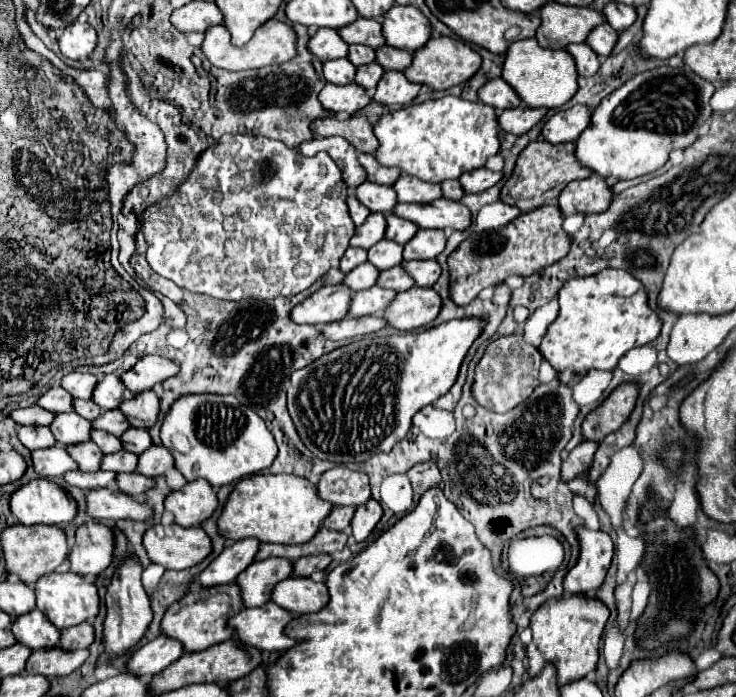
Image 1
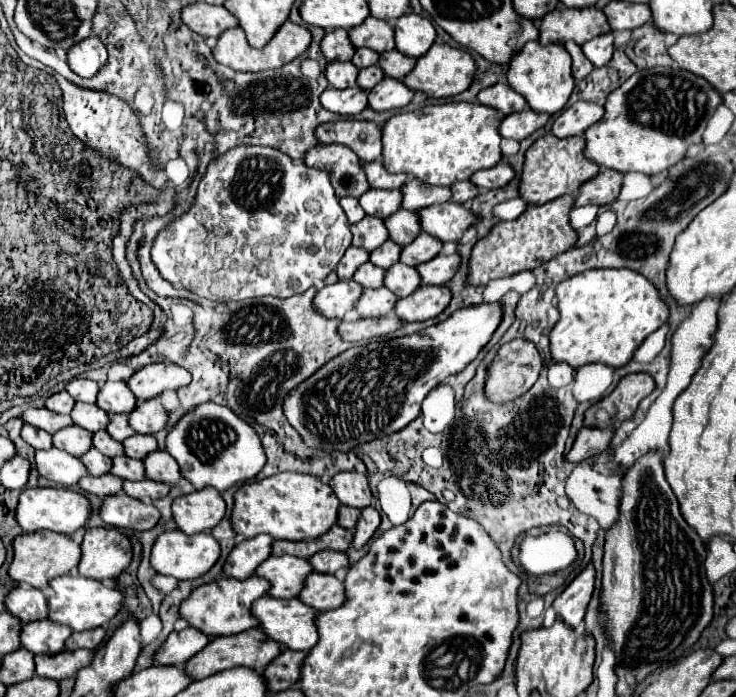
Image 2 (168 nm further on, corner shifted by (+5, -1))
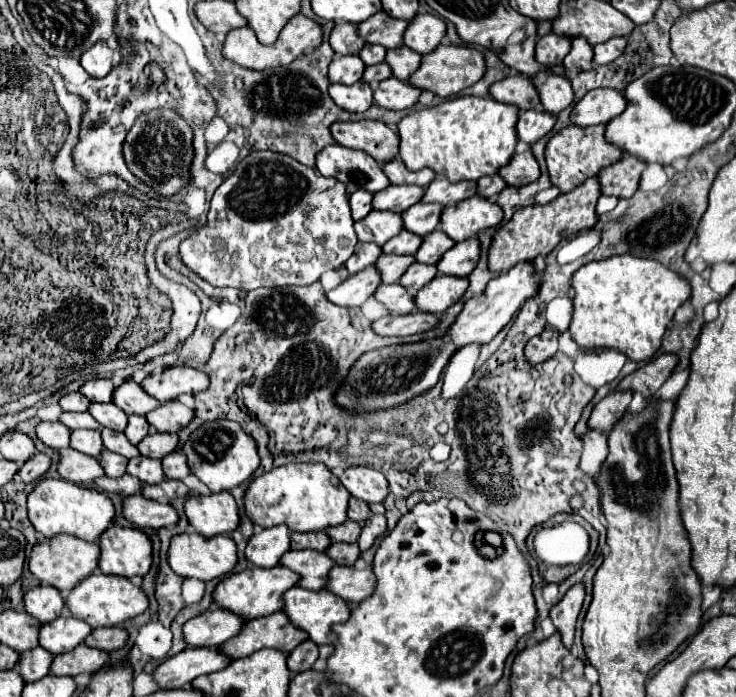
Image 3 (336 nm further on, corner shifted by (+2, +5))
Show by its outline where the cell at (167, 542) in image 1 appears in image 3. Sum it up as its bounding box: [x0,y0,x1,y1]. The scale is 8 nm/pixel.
[168,533,238,581]

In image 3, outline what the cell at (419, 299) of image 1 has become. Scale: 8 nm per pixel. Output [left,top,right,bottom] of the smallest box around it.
[416,275,468,313]

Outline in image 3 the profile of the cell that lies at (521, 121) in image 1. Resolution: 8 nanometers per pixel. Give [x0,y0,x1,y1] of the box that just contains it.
[516,109,556,145]

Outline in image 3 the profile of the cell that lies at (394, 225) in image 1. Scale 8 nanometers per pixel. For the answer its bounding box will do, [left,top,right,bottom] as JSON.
[402,203,442,237]

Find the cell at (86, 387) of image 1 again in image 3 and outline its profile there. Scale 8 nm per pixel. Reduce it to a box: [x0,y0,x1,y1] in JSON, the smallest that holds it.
[80,379,114,403]

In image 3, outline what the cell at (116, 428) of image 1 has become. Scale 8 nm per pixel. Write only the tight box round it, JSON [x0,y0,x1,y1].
[126,415,150,445]

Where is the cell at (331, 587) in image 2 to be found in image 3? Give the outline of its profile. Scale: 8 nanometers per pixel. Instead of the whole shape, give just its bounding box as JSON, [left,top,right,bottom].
[328,565,376,603]

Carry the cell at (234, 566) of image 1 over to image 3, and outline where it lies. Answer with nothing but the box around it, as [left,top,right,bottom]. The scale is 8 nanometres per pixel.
[246,525,290,567]

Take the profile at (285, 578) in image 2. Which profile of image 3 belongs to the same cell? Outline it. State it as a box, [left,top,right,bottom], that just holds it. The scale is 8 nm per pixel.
[280,549,334,591]

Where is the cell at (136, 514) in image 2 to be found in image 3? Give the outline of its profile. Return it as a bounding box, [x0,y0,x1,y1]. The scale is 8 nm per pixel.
[124,493,178,529]

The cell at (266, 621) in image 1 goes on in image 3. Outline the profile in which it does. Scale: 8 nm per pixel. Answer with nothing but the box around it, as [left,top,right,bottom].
[284,587,350,645]

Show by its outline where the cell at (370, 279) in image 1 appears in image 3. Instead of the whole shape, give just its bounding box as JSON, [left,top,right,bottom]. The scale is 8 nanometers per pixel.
[376,253,416,283]

